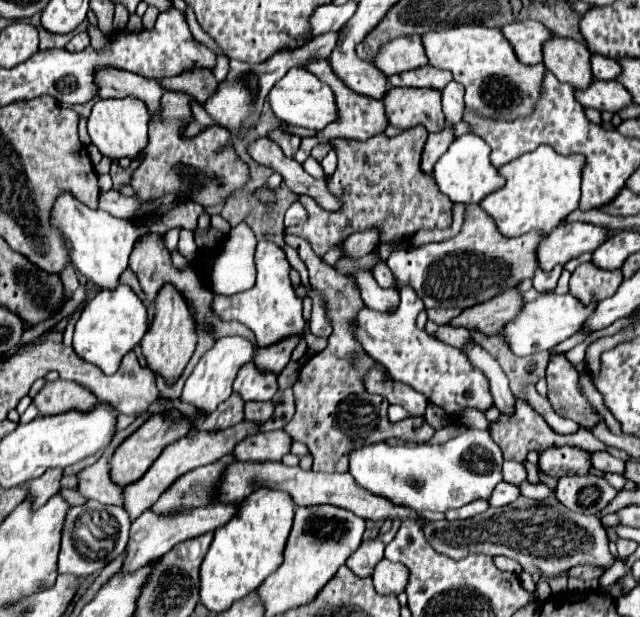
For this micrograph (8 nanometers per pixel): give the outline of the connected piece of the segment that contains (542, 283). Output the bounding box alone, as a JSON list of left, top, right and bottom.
[532,267,562,293]

